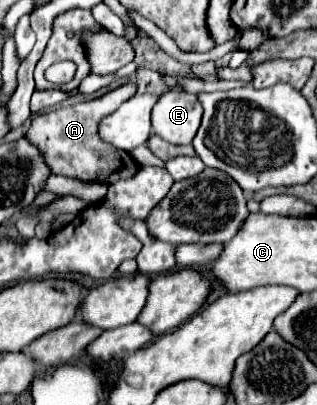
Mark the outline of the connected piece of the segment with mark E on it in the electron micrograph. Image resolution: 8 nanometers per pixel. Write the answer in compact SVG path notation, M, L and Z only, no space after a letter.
M174 88L164 92L152 108L152 130L170 144L192 142L202 118L202 106L194 94Z

